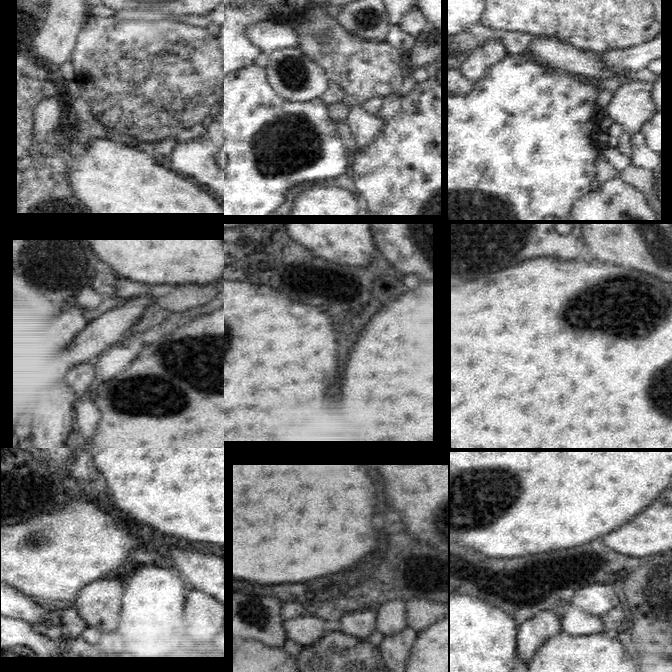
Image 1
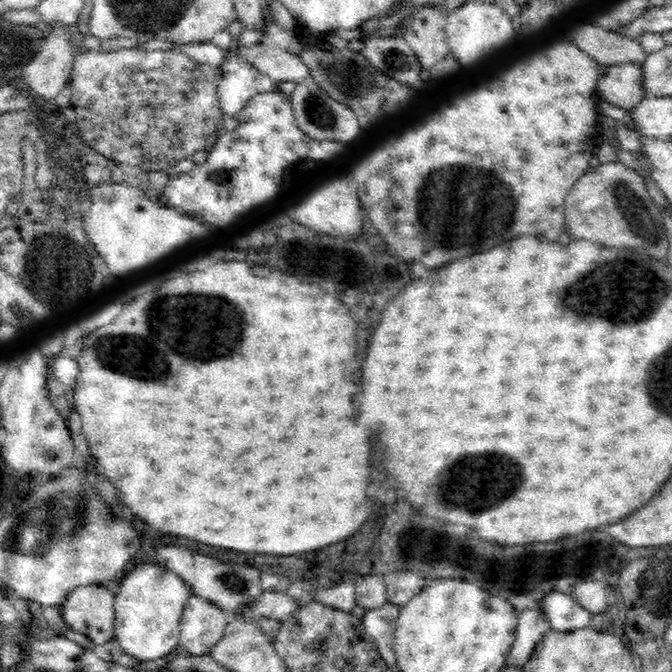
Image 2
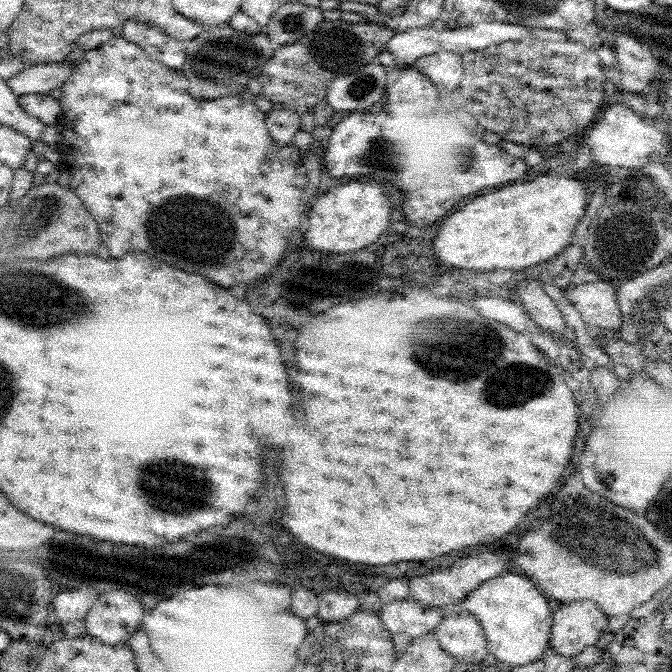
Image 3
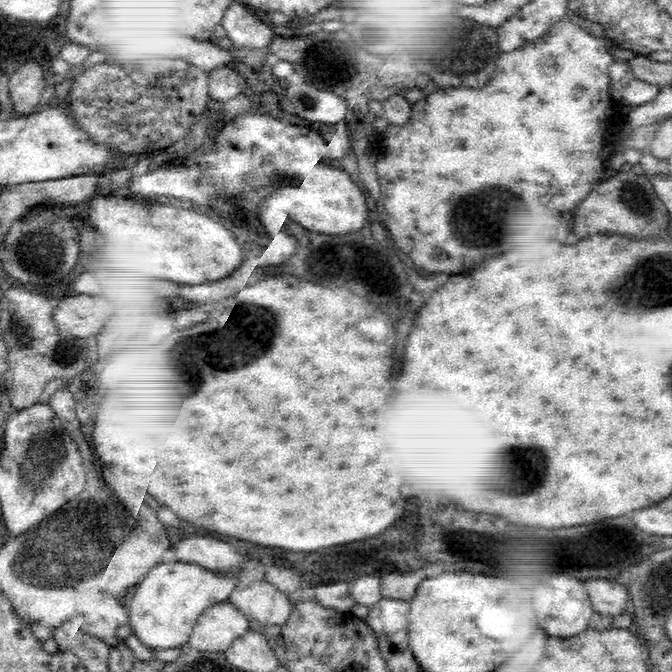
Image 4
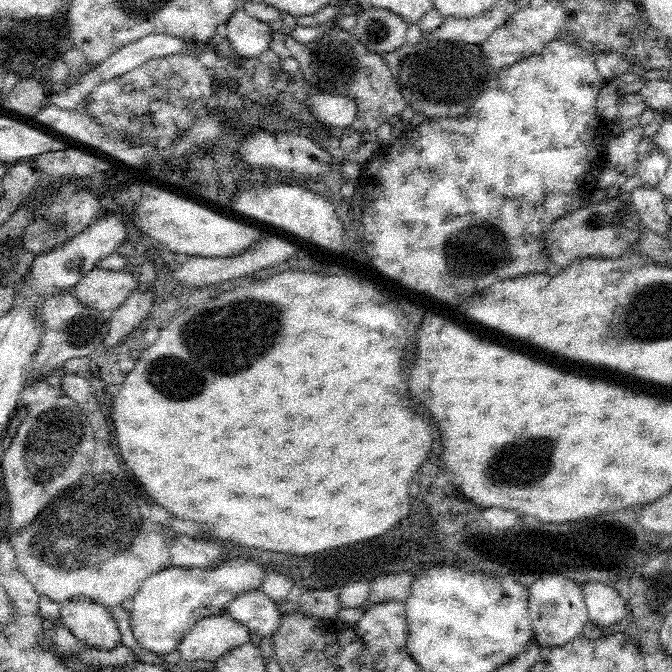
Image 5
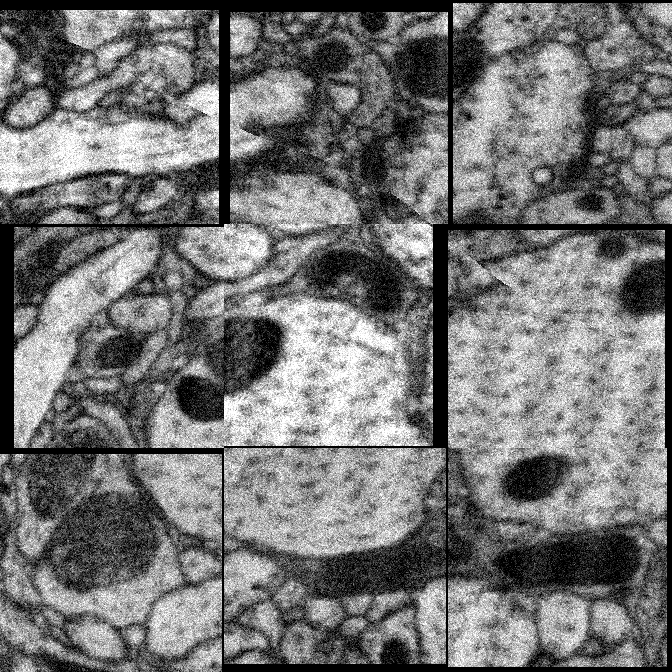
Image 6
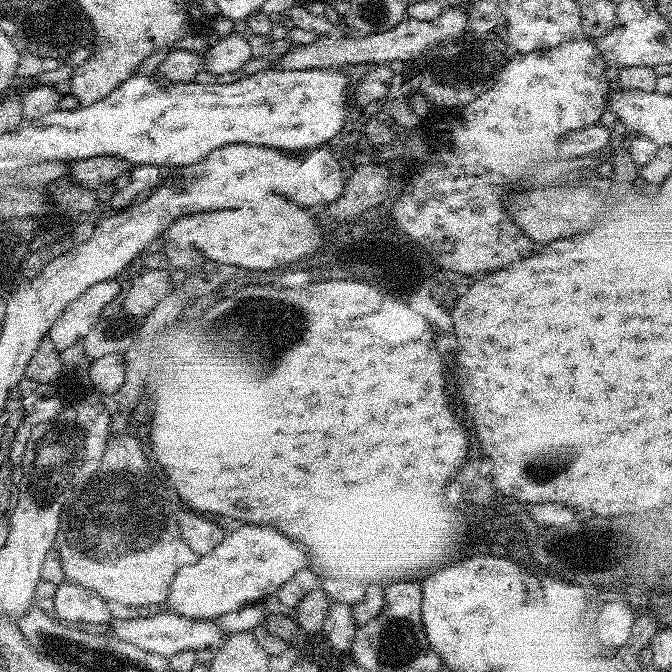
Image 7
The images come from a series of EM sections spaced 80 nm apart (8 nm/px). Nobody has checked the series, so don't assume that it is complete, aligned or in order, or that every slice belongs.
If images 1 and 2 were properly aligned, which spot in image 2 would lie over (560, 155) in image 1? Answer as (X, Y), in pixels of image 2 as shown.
(557, 133)

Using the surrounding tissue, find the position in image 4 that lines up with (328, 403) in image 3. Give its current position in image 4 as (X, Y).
(350, 391)

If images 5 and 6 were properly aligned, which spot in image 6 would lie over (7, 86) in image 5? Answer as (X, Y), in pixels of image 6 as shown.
(22, 85)

